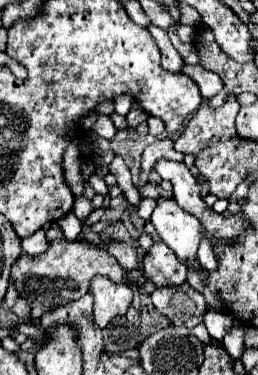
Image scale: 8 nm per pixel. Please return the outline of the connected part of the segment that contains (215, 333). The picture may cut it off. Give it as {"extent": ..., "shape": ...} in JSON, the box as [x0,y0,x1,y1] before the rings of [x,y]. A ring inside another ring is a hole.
{"extent":[205,309,233,341],"shape":[[[209,309],[209,313],[205,315],[205,327],[215,341],[221,341],[223,335],[233,327],[233,317],[227,313],[217,313]]]}

